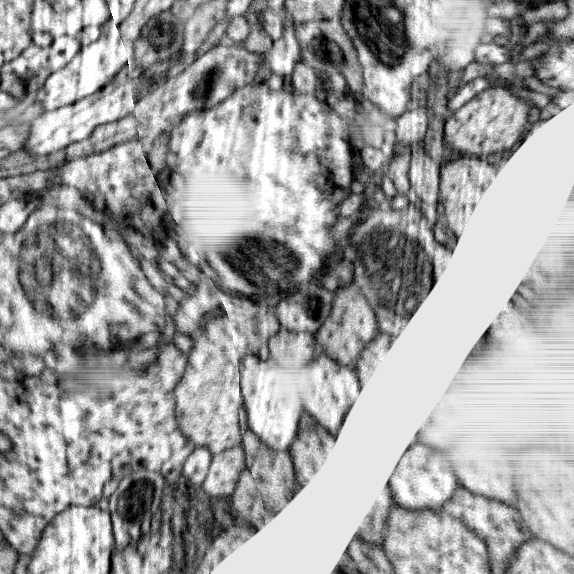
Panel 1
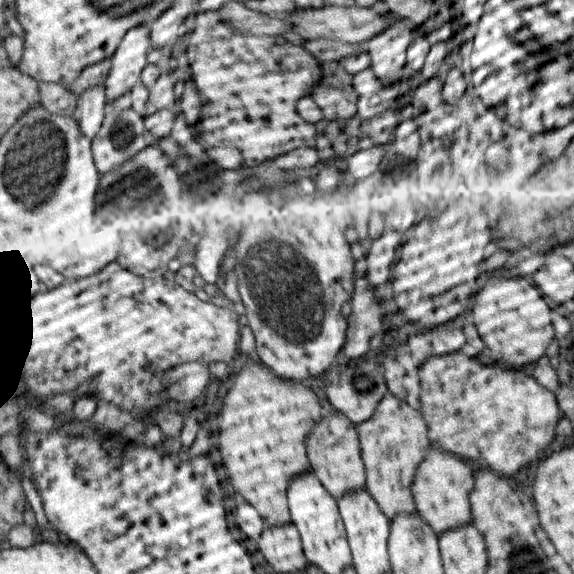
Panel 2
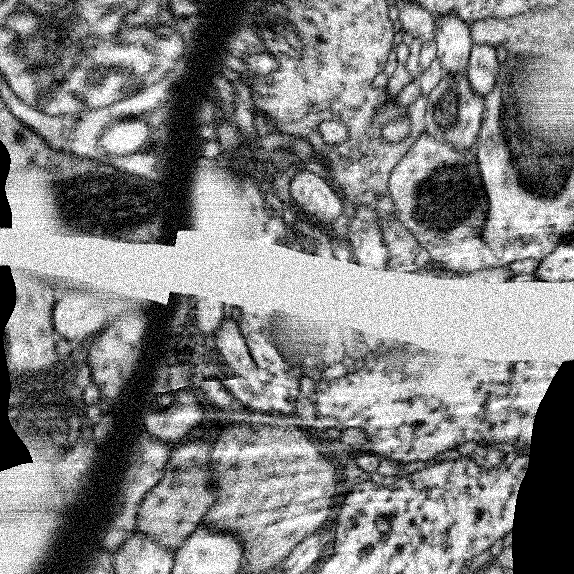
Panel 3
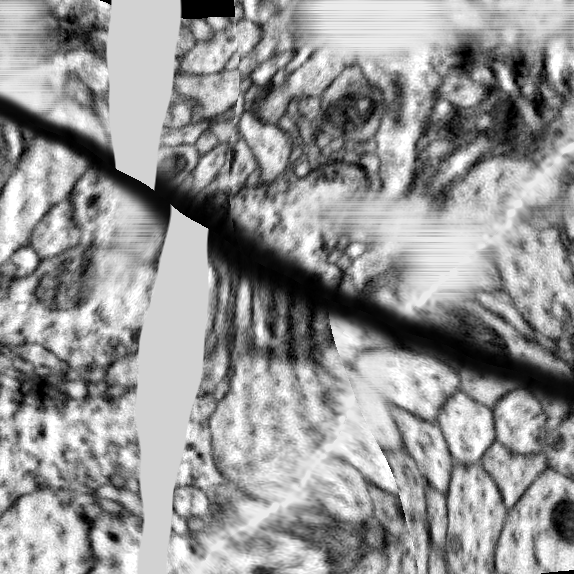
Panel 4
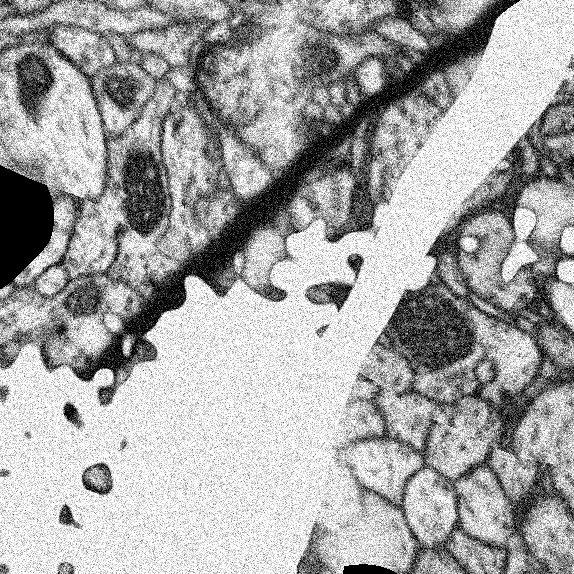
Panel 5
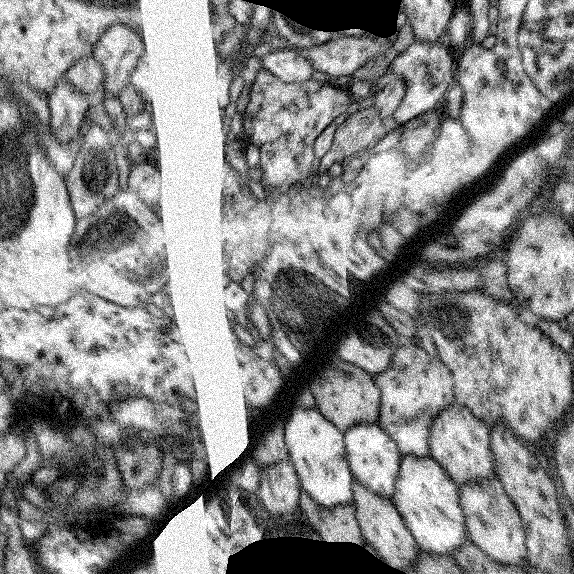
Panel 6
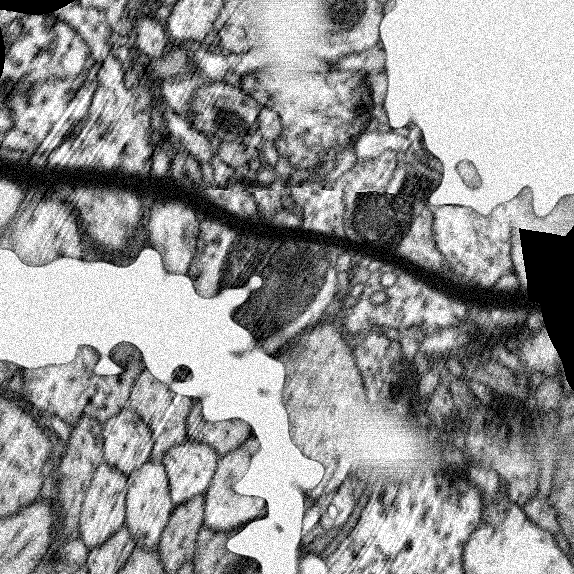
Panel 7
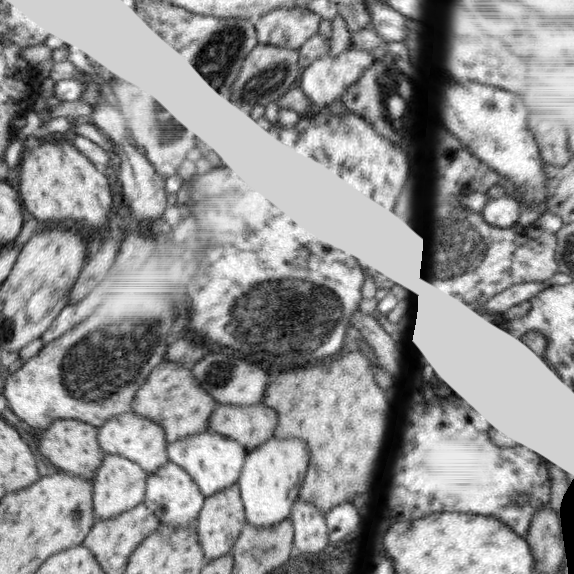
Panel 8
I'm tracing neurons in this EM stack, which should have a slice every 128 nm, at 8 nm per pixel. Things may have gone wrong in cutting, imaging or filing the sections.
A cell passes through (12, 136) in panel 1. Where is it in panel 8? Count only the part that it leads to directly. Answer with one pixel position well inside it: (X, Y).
(550, 137)

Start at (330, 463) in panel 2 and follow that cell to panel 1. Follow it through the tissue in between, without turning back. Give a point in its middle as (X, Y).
(293, 351)

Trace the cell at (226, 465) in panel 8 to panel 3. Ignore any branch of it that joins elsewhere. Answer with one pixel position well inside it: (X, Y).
(142, 573)

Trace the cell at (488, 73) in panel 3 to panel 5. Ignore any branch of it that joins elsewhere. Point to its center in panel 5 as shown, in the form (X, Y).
(86, 50)

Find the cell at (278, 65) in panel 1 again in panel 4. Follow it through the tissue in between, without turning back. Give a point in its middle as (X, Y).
(271, 147)

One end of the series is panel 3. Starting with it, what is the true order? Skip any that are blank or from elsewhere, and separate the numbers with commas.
3, 2, 6, 7, 5, 4, 8, 1

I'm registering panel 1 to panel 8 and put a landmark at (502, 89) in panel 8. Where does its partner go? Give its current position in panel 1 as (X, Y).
(41, 118)

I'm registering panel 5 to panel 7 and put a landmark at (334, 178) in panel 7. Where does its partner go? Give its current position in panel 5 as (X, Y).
(216, 173)

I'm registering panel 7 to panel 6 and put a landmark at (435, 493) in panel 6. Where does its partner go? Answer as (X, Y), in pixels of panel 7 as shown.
(142, 508)

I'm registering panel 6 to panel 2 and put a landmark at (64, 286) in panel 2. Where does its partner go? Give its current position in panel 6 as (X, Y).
(35, 314)

